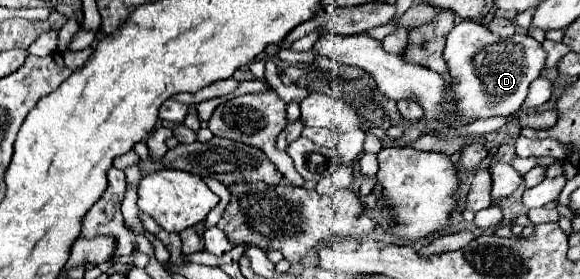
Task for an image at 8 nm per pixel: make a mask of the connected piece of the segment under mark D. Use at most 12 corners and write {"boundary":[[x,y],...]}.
{"boundary":[[451,29],[459,121],[513,115],[545,67],[529,35]]}

